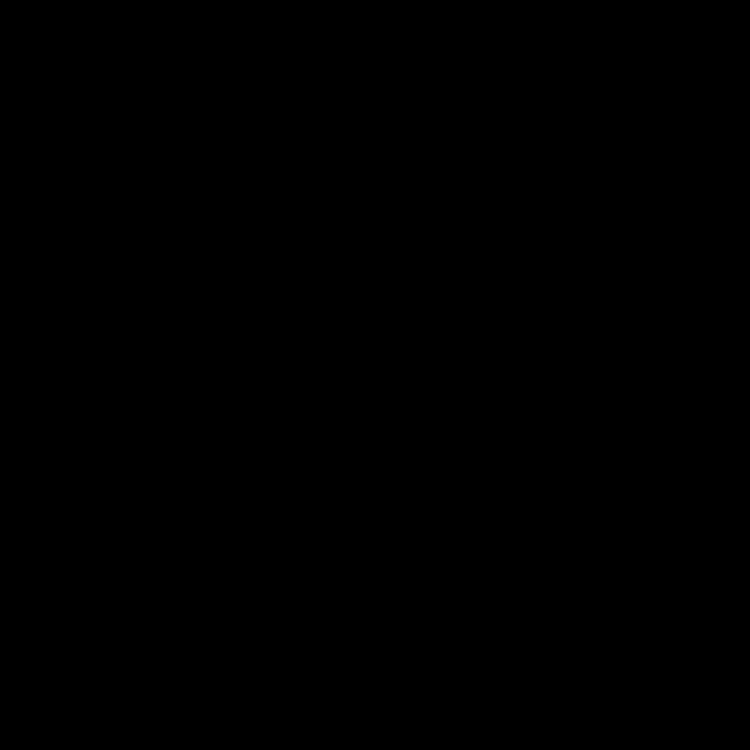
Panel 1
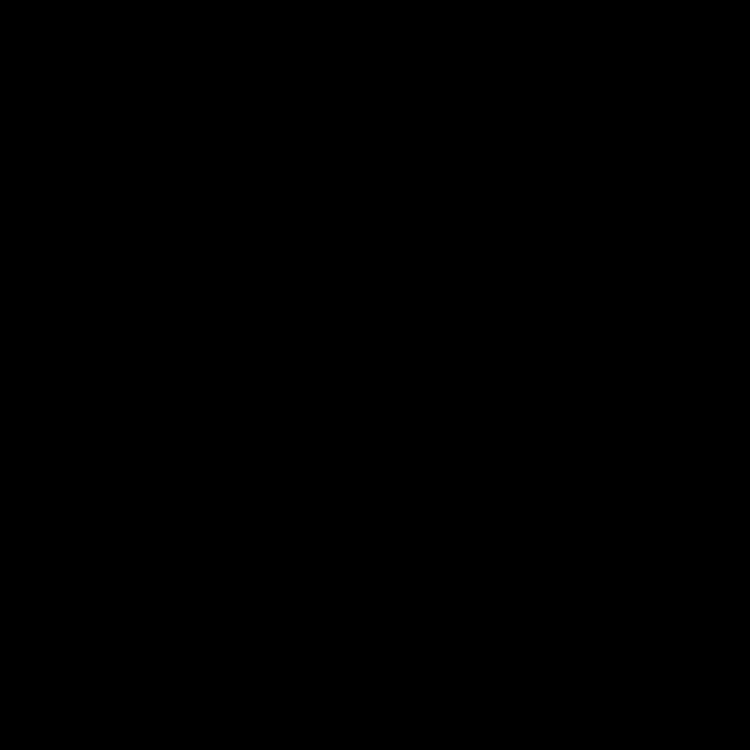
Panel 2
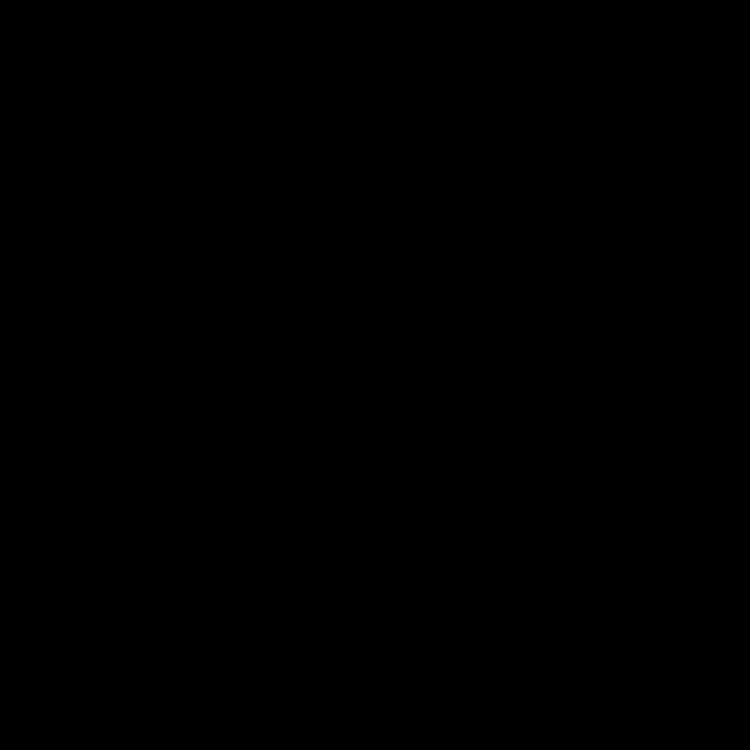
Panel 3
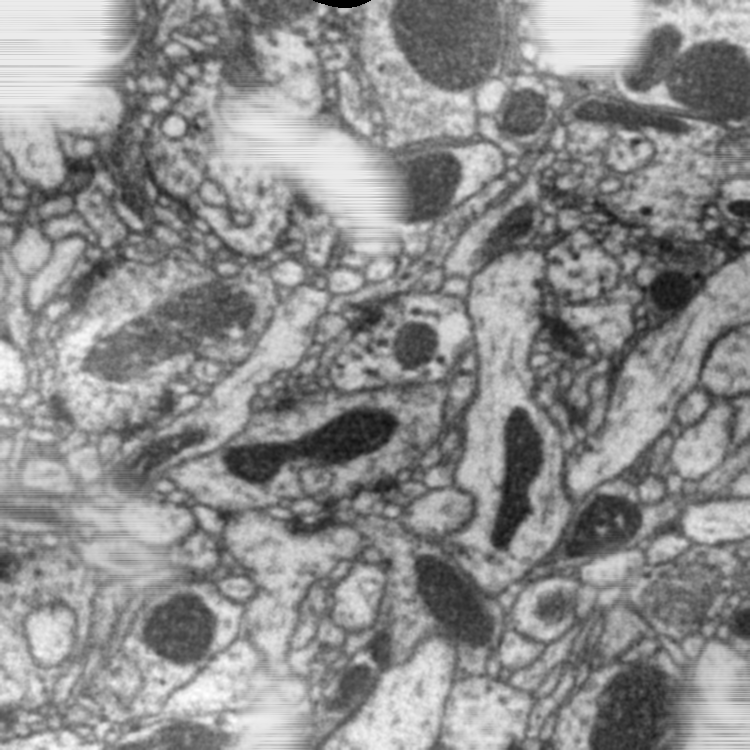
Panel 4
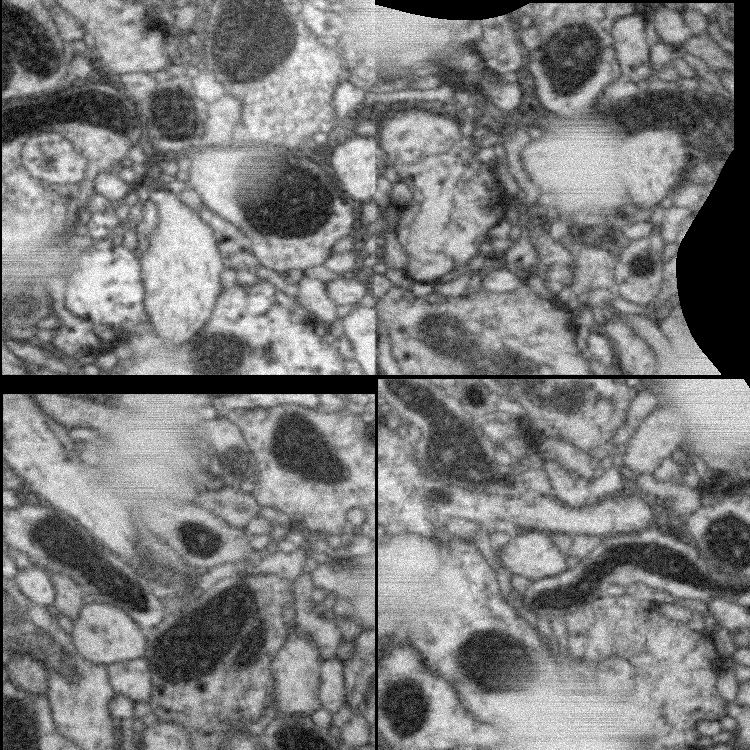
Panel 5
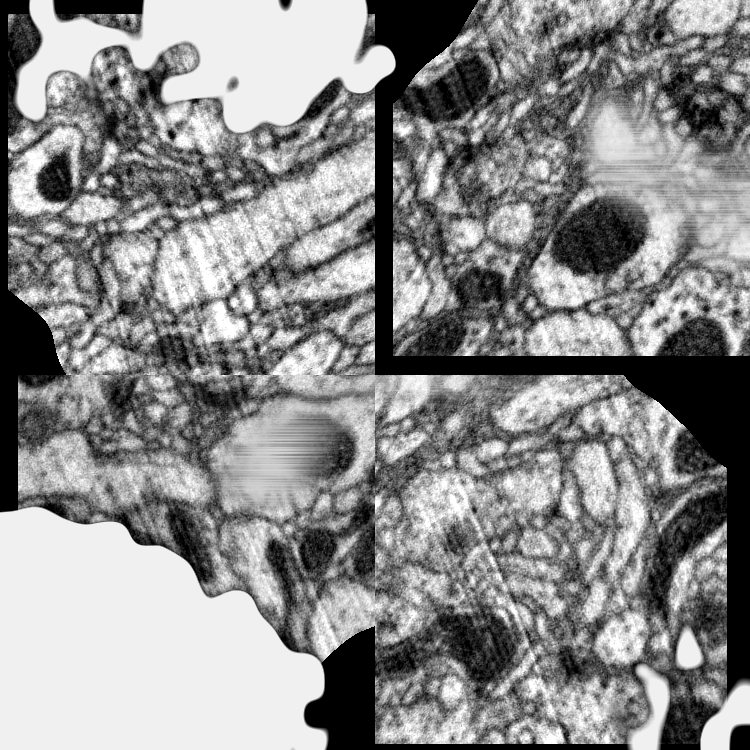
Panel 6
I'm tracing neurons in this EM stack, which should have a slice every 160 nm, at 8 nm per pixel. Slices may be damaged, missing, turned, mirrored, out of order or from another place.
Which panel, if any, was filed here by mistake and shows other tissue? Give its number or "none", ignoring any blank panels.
none

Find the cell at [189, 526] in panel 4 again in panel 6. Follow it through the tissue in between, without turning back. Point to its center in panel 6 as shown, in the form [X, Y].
[622, 641]

